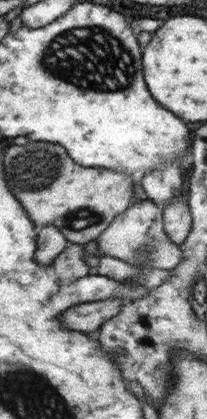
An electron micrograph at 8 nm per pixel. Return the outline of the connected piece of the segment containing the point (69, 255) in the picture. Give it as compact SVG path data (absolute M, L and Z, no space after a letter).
M68 243L65 248L51 261L51 267L60 284L70 284L88 275L85 251L81 244Z

